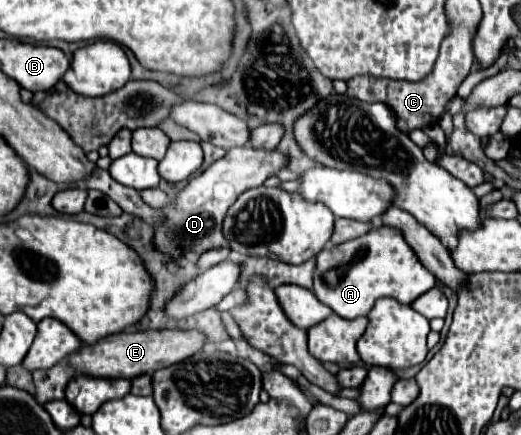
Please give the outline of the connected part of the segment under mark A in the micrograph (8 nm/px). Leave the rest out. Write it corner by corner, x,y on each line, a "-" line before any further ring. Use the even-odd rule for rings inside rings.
385,224
369,230
369,234
363,234
361,238
321,250
321,254
317,254
313,276
315,296
337,316
347,320
367,316
375,300
383,296
395,298
401,304
411,304
435,284
435,276
419,262
403,234
397,228

